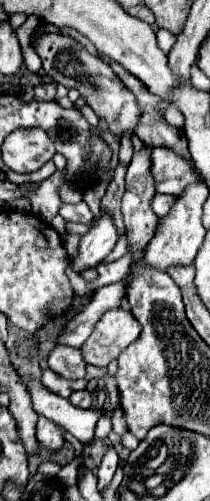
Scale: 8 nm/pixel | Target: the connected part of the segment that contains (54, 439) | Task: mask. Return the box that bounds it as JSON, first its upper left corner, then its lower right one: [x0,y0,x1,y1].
[37,415,65,451]

